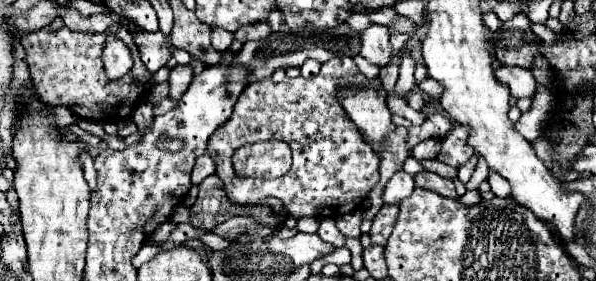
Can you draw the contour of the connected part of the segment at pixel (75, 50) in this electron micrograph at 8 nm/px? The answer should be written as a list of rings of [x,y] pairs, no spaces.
[[[113,24],[113,32],[129,44],[133,52],[133,72],[129,76],[123,76],[119,80],[109,80],[103,72],[103,64],[99,58],[101,44],[105,42],[105,34],[91,34],[88,32],[71,32],[69,28],[51,30],[41,28],[37,32],[27,32],[21,36],[21,44],[27,52],[27,64],[33,78],[33,84],[37,88],[37,94],[41,100],[49,106],[65,104],[73,114],[79,118],[89,120],[121,120],[131,116],[133,108],[141,100],[141,86],[151,80],[149,72],[145,72],[145,65],[141,66],[139,54],[135,54],[135,40],[131,32],[123,26]]]

